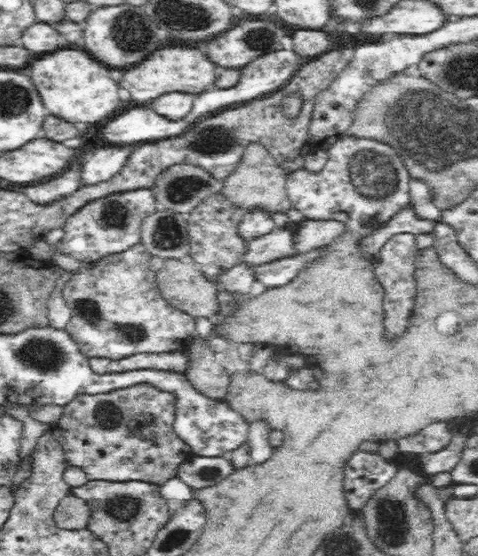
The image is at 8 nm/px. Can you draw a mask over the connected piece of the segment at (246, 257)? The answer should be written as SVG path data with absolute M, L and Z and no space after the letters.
M292 225L284 228L276 227L268 235L245 242L244 253L240 255L239 264L253 268L294 255L294 246L292 246L294 230L295 227Z

